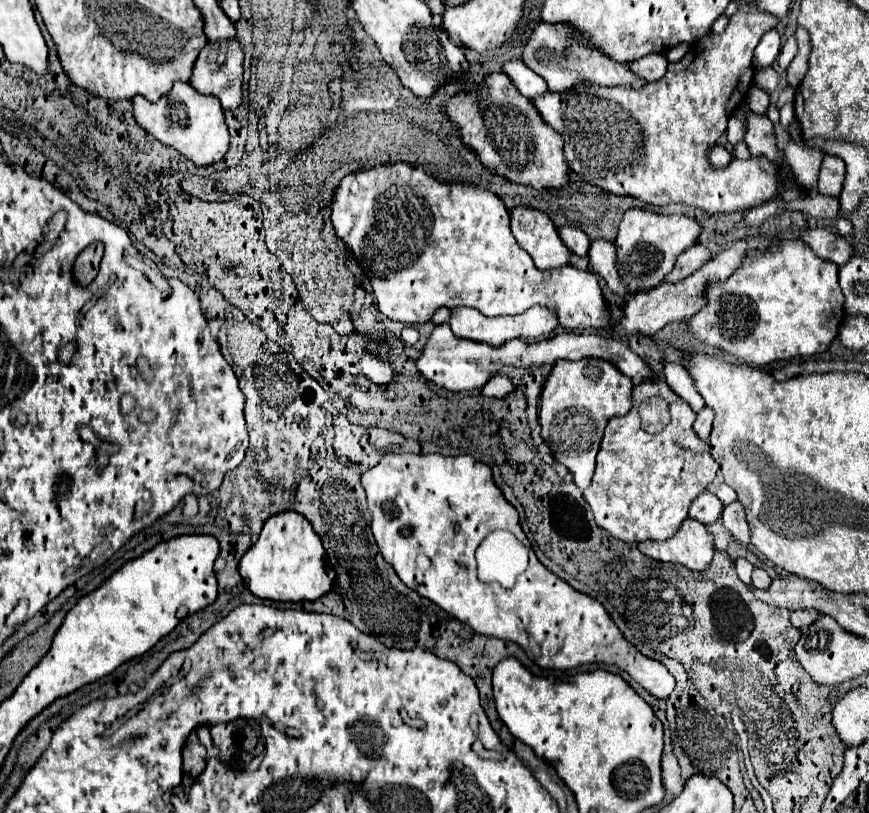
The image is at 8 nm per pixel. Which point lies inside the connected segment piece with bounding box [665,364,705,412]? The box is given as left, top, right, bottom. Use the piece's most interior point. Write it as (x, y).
(676, 376)

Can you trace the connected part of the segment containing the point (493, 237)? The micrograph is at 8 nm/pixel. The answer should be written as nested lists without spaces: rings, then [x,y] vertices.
[[[399,162],[347,174],[335,192],[331,210],[337,236],[353,250],[359,268],[373,284],[379,310],[391,320],[421,324],[431,320],[433,312],[441,306],[469,306],[485,316],[513,316],[539,304],[553,310],[559,324],[569,330],[603,334],[613,326],[597,276],[575,266],[537,270],[531,256],[519,248],[511,234],[509,210],[493,192],[475,186],[443,184],[419,168]]]

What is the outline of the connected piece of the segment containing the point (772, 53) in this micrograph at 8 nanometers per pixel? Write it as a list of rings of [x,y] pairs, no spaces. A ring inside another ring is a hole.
[[[773,28],[773,30],[765,32],[761,42],[757,44],[755,56],[753,56],[753,66],[755,68],[767,68],[767,66],[771,66],[773,60],[779,56],[779,50],[781,50],[781,36]]]

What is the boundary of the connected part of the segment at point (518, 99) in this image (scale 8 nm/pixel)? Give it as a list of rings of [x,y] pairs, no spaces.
[[[489,74],[485,78],[485,82],[479,84],[479,90],[475,96],[461,94],[461,96],[455,96],[453,100],[449,100],[447,114],[455,124],[459,124],[463,142],[479,154],[481,162],[487,168],[493,168],[495,172],[499,172],[501,176],[507,176],[511,182],[529,184],[533,188],[561,188],[567,184],[571,170],[567,168],[567,162],[563,160],[561,134],[555,128],[549,128],[549,124],[545,124],[545,120],[541,120],[541,114],[537,112],[537,108],[529,100],[525,100],[525,96],[521,96],[517,92],[517,86],[509,80],[509,76]]]

